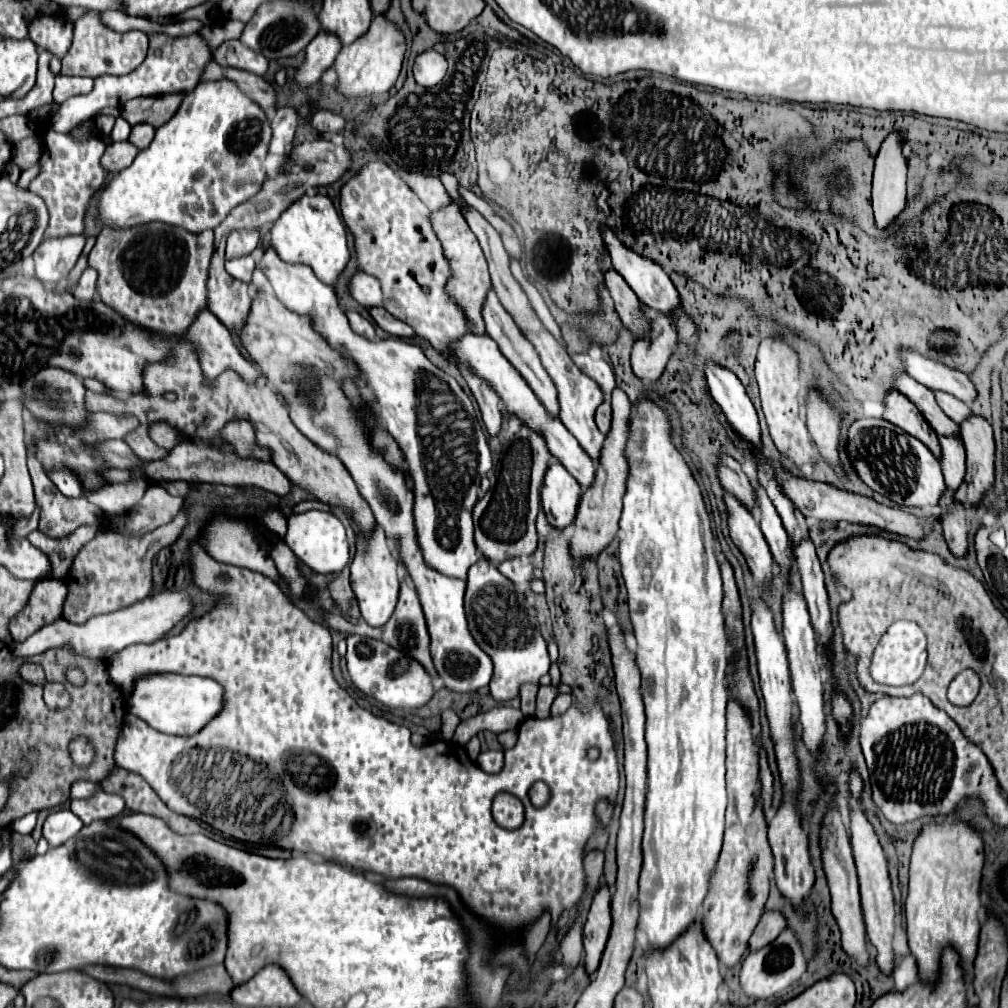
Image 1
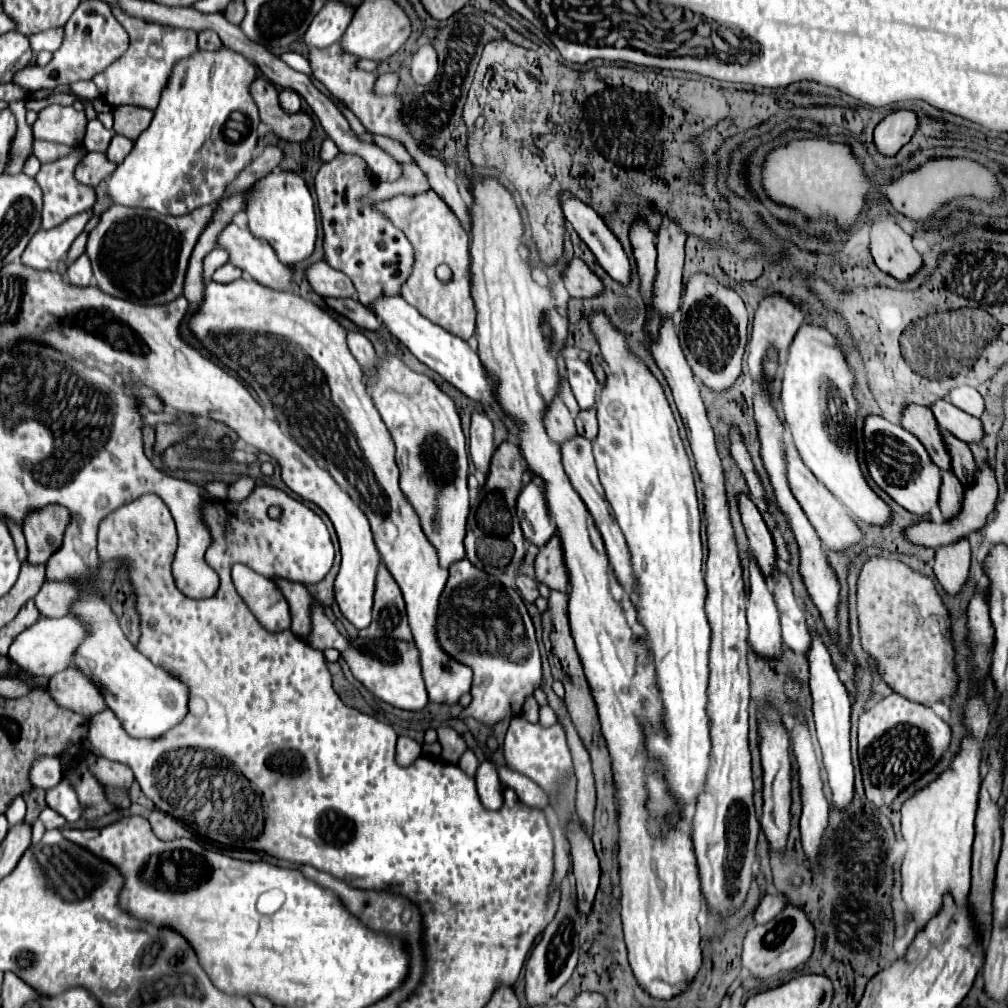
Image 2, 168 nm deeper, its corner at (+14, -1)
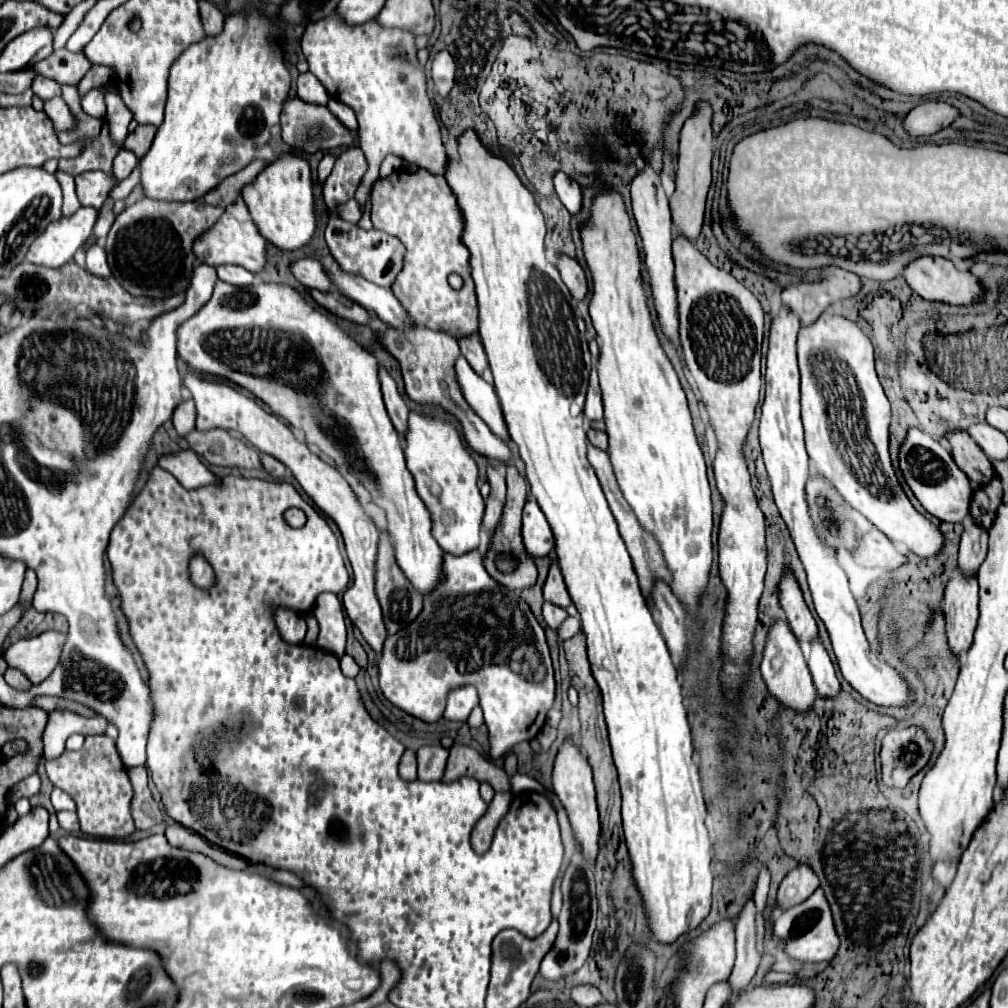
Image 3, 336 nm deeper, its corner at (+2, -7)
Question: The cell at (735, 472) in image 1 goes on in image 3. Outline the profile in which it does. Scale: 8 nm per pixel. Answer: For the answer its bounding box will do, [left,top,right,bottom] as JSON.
[780,573,818,643]

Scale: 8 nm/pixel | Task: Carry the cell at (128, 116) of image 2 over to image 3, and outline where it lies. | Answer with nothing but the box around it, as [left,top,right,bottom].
[124,125,156,159]

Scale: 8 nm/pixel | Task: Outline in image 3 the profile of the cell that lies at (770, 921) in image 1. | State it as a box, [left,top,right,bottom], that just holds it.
[778,863,820,909]

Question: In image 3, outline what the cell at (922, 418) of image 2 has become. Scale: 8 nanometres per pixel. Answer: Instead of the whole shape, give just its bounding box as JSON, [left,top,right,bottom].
[948,433,996,487]

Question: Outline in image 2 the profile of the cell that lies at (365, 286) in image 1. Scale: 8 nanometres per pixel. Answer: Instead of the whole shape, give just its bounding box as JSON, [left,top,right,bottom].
[306,263,356,297]

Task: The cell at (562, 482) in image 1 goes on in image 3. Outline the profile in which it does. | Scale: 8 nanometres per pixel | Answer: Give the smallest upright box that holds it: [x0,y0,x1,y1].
[522,501,554,557]

